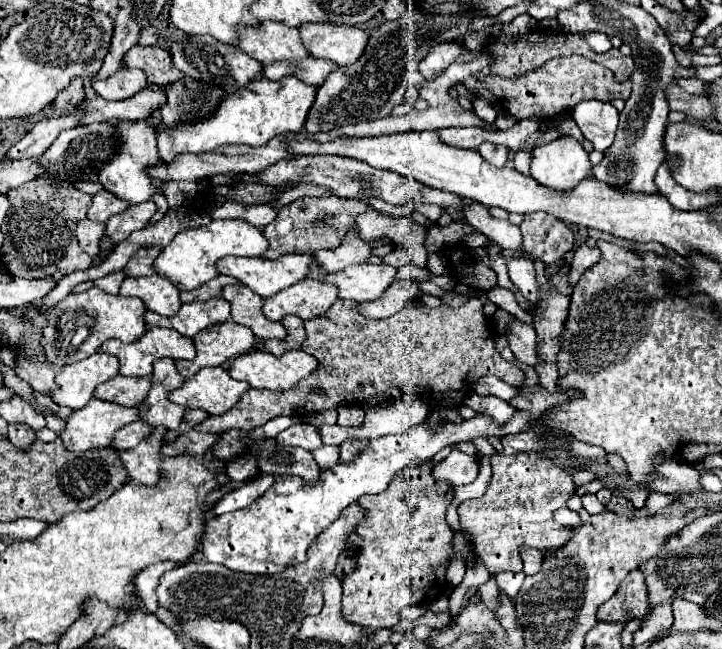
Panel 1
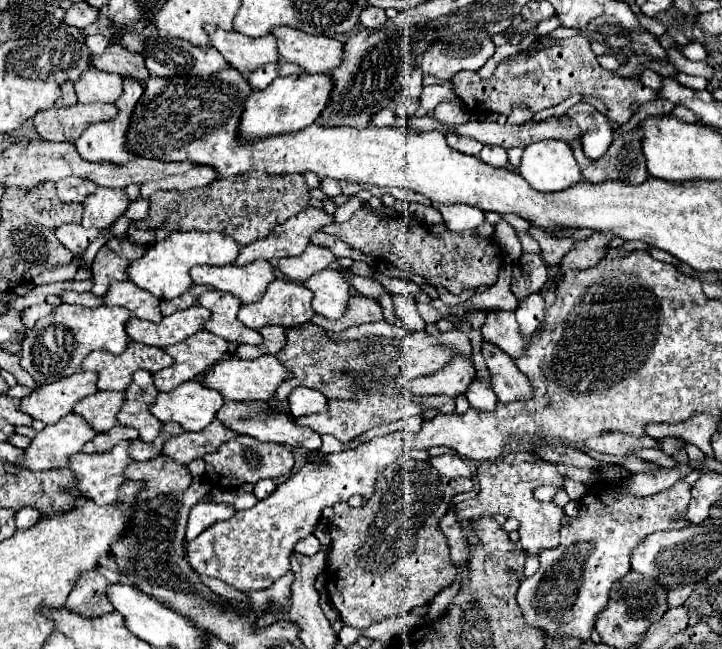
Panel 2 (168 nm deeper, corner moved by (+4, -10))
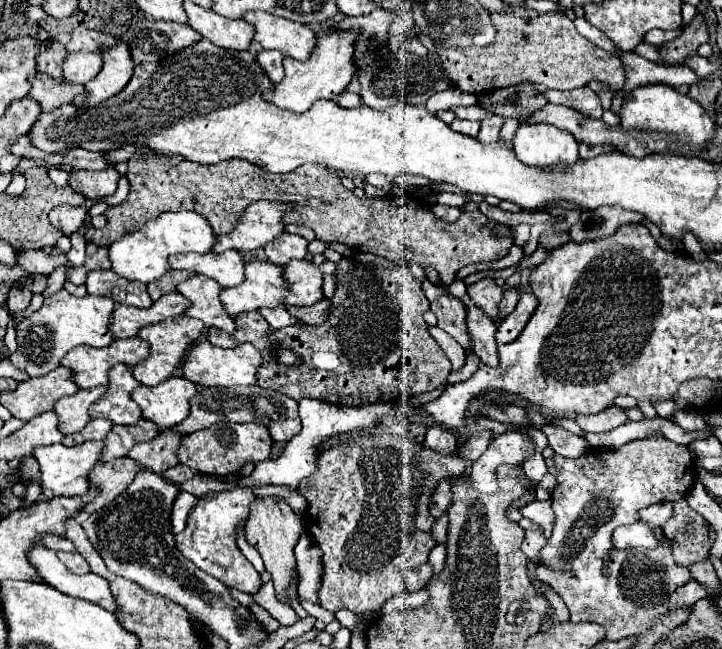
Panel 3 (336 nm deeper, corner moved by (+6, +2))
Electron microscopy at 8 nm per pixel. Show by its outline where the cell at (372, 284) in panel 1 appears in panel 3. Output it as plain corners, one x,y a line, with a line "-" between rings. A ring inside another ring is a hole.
291,260
285,266
285,278
289,282
289,294
285,304
313,306
323,300
323,274
311,260

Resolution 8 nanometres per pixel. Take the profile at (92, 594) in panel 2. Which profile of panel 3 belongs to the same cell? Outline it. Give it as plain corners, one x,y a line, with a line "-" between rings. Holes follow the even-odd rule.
57,552
57,556
73,574
89,572
89,564
83,560
81,554
77,554
77,552

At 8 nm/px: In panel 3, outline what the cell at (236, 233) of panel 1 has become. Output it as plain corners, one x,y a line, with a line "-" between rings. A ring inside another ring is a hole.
189,210
165,212
157,220
147,222
145,228
127,234
123,240
113,242
109,246
109,258
111,258
113,270
119,276
149,284
165,276
165,272
169,272
169,262
167,262
169,256
179,252
211,252
215,240
217,236
213,234
213,228
209,228
203,216

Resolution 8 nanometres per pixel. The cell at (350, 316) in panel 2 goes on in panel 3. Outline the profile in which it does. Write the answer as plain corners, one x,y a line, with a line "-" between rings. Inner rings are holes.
321,300
317,302
315,306
287,306
287,310
297,316
299,320
303,320
305,324
311,324
311,326
317,326
317,324
323,324
327,320
327,314
329,314
329,308
331,308
331,300

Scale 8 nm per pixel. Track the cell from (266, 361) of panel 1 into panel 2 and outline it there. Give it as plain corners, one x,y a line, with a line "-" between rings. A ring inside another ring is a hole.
265,354
255,360
227,358
227,360
219,360
213,368
205,372
203,386
221,392
223,398
227,400
269,400
275,394
277,386
283,380
287,380
287,376
291,376
291,372
287,372
287,368
283,368
275,356

